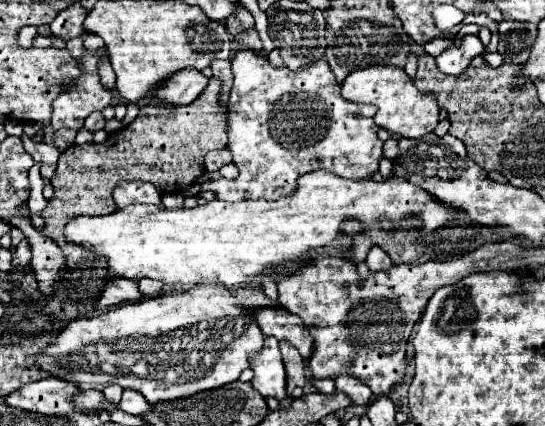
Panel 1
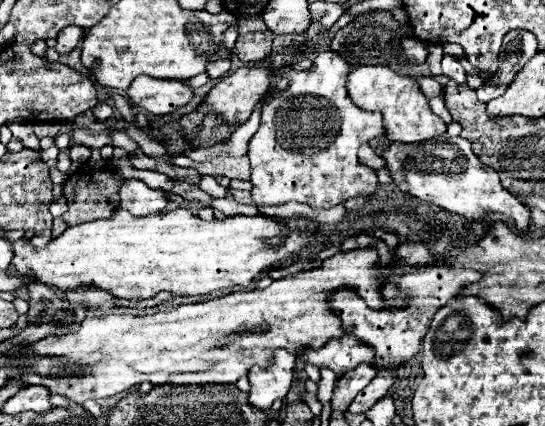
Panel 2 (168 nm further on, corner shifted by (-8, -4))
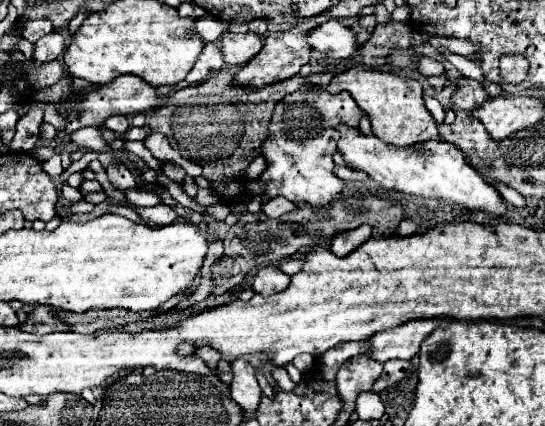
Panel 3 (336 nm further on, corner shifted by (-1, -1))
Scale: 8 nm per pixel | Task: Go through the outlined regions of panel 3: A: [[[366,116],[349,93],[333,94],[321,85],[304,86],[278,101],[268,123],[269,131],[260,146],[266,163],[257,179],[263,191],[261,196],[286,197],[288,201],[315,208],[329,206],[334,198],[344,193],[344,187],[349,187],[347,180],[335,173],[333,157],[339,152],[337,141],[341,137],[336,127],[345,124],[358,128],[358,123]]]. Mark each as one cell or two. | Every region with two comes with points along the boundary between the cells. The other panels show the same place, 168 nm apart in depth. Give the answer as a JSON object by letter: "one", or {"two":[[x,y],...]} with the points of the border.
{"A":"one"}

